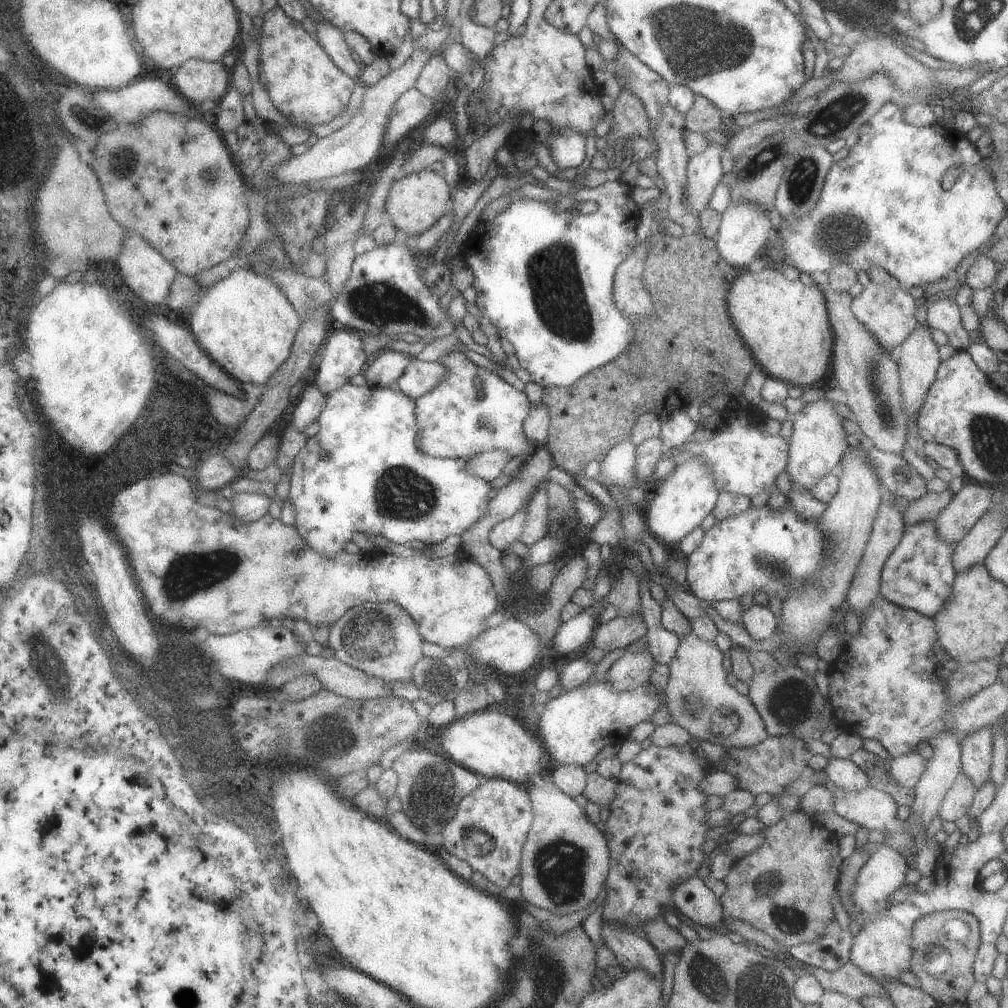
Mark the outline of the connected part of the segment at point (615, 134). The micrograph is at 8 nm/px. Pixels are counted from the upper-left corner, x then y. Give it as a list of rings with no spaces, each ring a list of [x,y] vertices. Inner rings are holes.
[[[621,89],[621,92],[613,102],[614,107],[612,110],[612,126],[606,134],[606,154],[614,156],[614,144],[618,139],[640,136],[651,138],[650,129],[648,122],[648,115],[642,102],[628,90]]]

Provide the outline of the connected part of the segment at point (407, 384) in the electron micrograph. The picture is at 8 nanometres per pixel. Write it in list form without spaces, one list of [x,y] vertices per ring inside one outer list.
[[[412,359],[411,364],[406,366],[406,370],[395,383],[402,394],[416,400],[434,390],[442,382],[444,374],[446,368],[439,361]]]

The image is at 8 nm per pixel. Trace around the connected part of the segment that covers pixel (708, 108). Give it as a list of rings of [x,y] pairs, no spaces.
[[[696,95],[694,104],[684,115],[684,127],[693,133],[705,135],[710,130],[716,130],[720,124],[728,124],[726,116],[721,116],[720,111],[713,102]]]

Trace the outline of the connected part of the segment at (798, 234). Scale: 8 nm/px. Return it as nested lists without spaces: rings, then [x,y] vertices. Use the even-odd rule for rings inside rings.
[[[894,100],[886,102],[880,110],[876,111],[874,116],[871,116],[860,128],[858,128],[858,141],[845,158],[839,161],[834,161],[834,164],[828,170],[826,178],[824,180],[824,186],[822,186],[822,192],[820,192],[820,198],[816,202],[816,206],[804,216],[804,218],[796,218],[792,222],[784,222],[782,220],[781,227],[778,230],[778,242],[766,242],[766,246],[761,253],[761,262],[780,262],[782,258],[788,258],[788,262],[792,264],[796,270],[802,273],[812,276],[814,272],[830,272],[830,268],[838,262],[838,260],[846,260],[852,264],[854,272],[863,271],[868,273],[869,268],[872,265],[876,265],[882,270],[888,272],[890,276],[896,278],[901,285],[904,286],[927,286],[930,282],[936,282],[944,277],[949,277],[954,274],[960,273],[966,263],[971,259],[971,252],[982,248],[985,244],[988,244],[994,235],[996,226],[1000,224],[1000,220],[1004,218],[1006,214],[1007,205],[1002,201],[998,191],[996,191],[996,184],[994,184],[994,178],[992,174],[988,172],[988,167],[984,164],[984,157],[978,154],[975,143],[971,142],[965,133],[958,129],[949,129],[940,124],[932,124],[932,126],[912,126],[912,124],[906,124],[904,122],[904,110],[906,108],[900,108],[898,104],[894,104]],[[950,170],[956,170],[958,176],[956,181],[952,184],[950,190],[944,190],[942,188],[942,178],[950,172]]]

